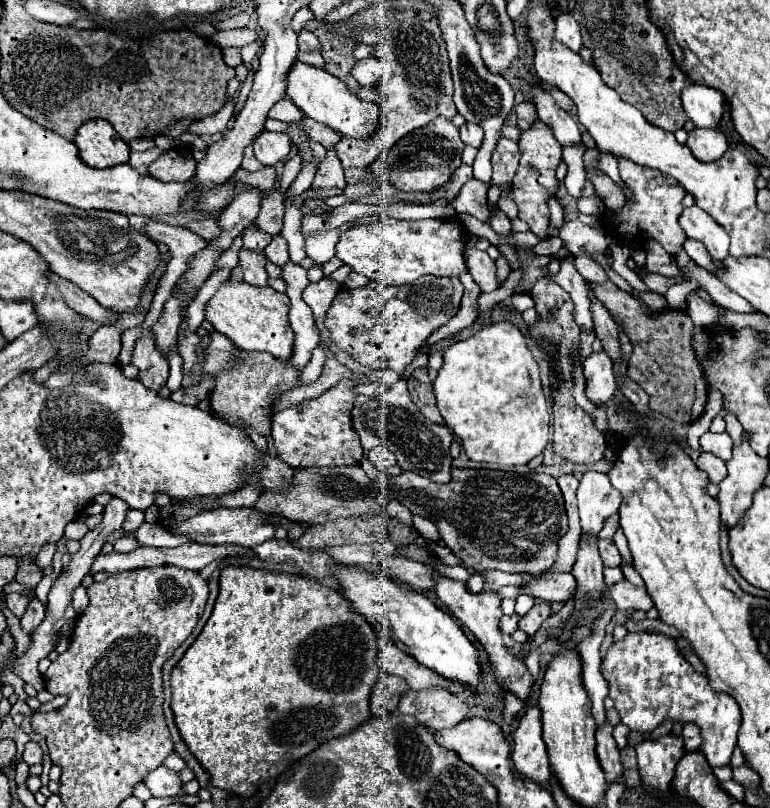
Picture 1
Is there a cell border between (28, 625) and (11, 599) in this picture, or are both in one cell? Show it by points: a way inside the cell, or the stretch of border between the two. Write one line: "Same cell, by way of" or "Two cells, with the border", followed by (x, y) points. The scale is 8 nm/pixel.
Two cells, with the border (20, 619), (26, 613), (26, 608), (28, 607), (28, 597), (24, 593)

